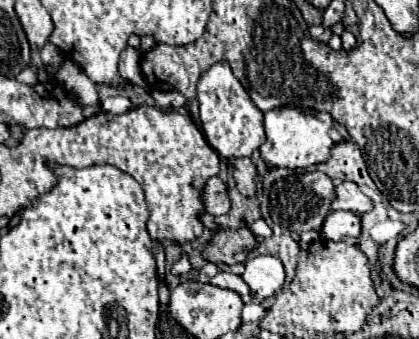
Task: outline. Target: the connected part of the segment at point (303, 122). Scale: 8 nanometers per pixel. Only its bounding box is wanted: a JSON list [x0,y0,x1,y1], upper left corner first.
[259,107,333,169]

